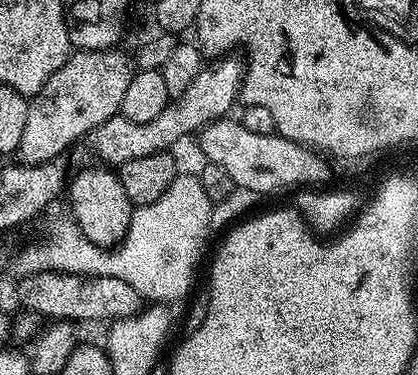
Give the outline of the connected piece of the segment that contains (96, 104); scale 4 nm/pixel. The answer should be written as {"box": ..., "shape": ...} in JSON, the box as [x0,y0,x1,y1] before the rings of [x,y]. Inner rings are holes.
{"box":[16,47,135,166],"shape":[[[117,47],[100,50],[78,50],[69,56],[44,82],[42,89],[30,100],[28,119],[24,135],[20,138],[16,156],[27,166],[47,164],[49,160],[59,159],[65,148],[70,148],[78,139],[89,137],[93,128],[108,122],[108,118],[122,111],[124,93],[128,90],[135,69],[132,60]]]}

